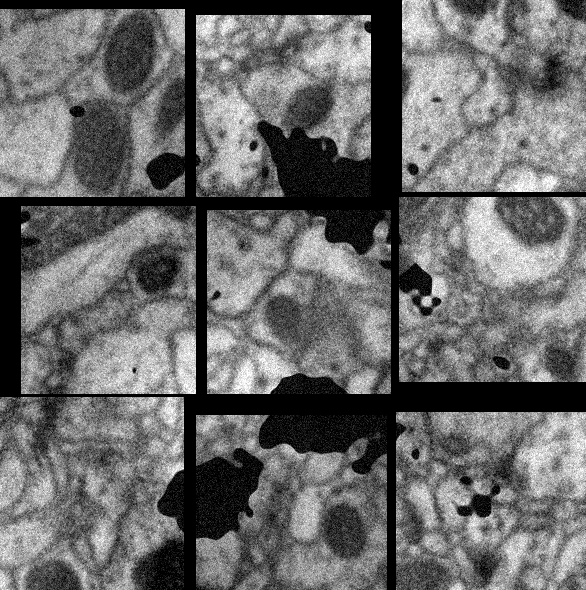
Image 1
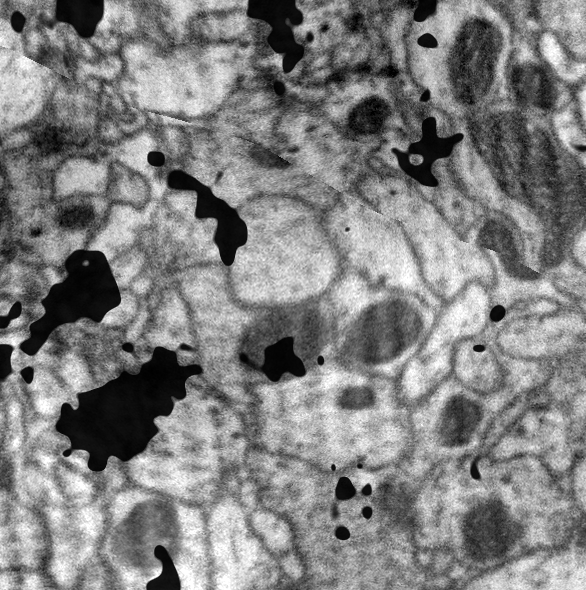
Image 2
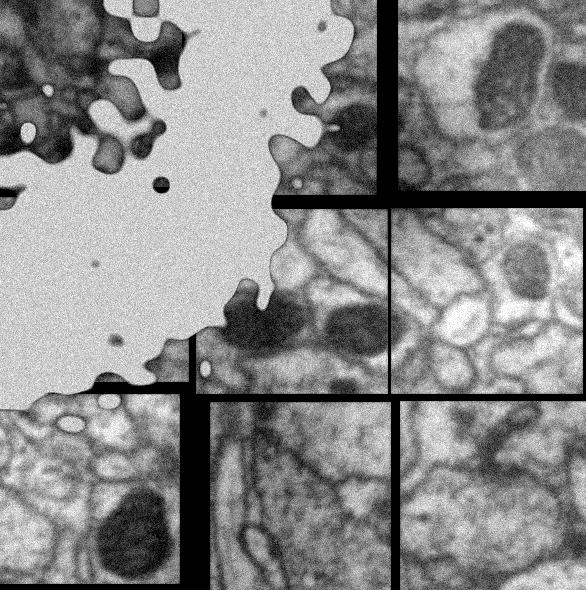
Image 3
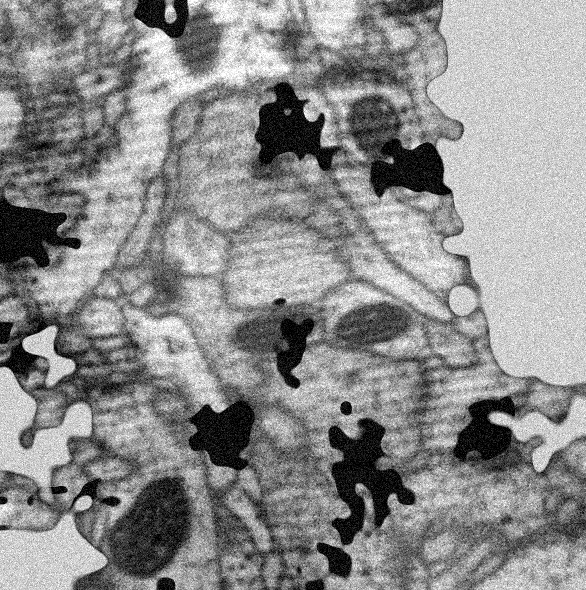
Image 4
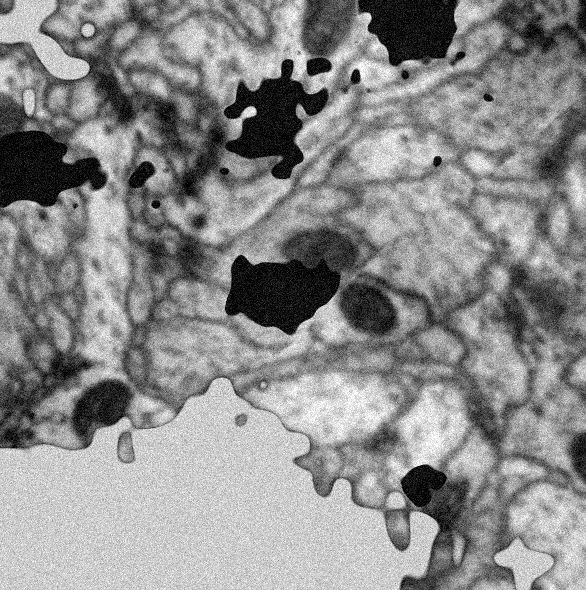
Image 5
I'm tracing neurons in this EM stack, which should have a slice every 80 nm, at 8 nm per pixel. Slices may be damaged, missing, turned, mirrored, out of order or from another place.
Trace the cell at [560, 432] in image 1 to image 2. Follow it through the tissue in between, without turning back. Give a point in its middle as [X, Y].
[197, 434]

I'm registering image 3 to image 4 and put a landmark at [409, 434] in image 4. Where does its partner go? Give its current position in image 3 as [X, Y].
[415, 450]

